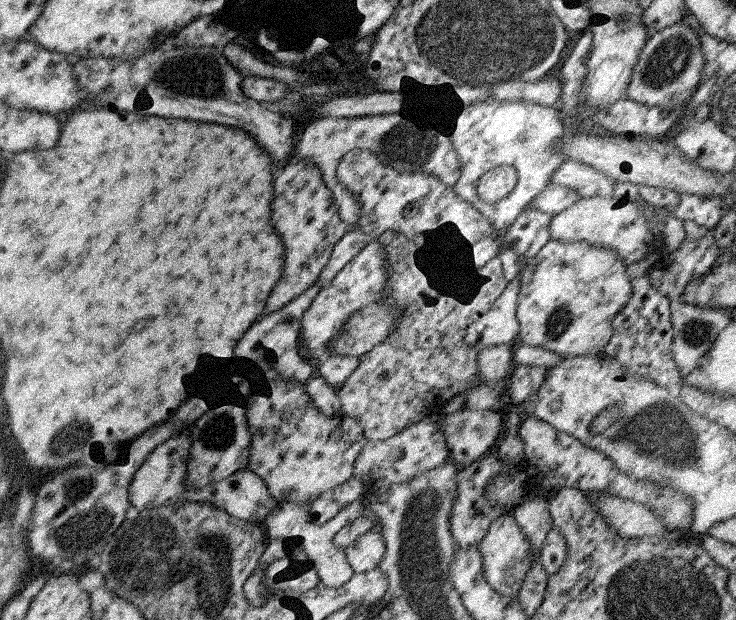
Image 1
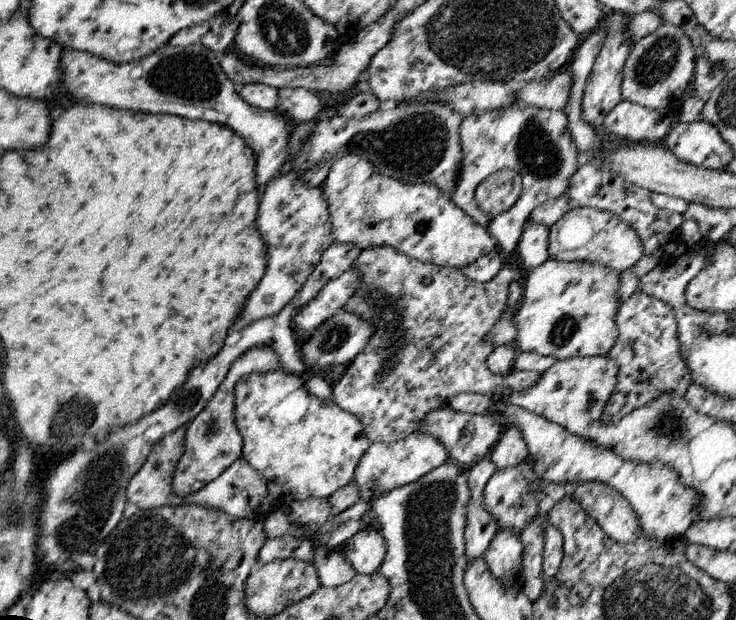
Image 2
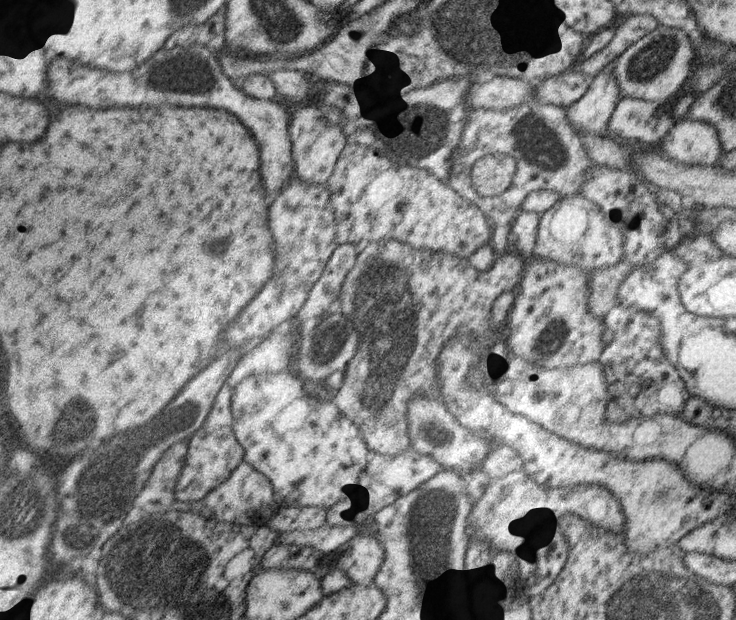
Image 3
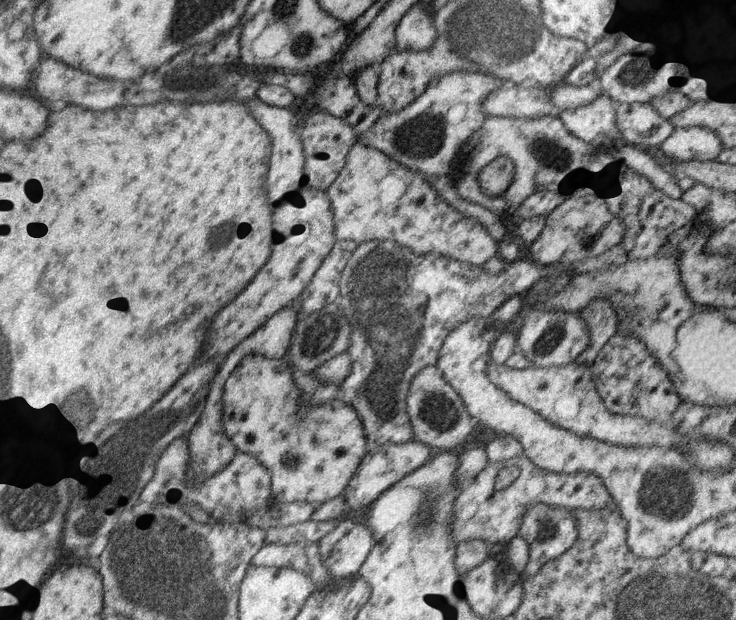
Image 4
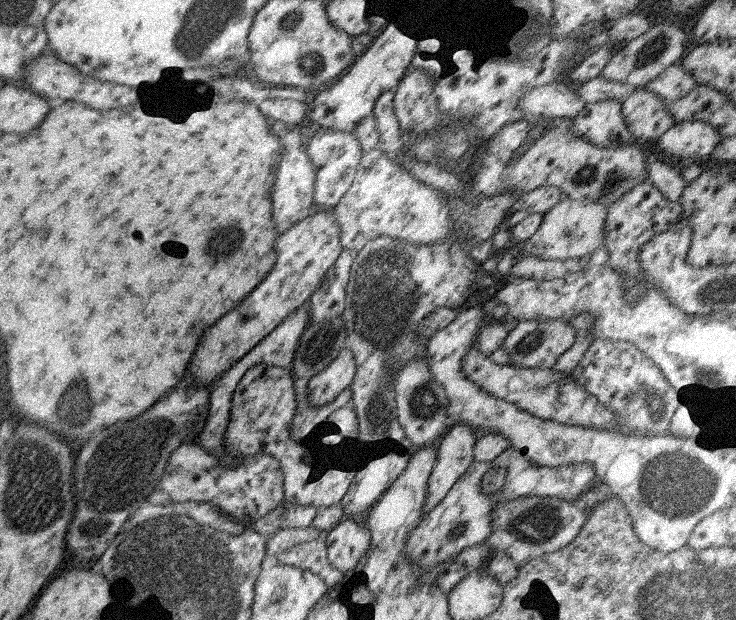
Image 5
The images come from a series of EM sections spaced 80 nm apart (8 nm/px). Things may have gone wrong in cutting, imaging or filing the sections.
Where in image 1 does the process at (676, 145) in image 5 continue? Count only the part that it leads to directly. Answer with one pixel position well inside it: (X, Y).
(703, 141)

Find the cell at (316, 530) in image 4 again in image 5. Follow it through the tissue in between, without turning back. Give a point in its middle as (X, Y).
(285, 539)

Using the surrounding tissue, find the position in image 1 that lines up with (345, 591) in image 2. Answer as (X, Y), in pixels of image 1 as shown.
(342, 593)

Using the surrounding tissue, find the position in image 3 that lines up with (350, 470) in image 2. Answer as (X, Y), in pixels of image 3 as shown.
(350, 478)

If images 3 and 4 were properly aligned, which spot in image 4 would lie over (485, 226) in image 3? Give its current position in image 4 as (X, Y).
(489, 233)

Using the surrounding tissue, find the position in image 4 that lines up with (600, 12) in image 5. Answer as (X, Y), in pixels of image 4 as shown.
(584, 25)

